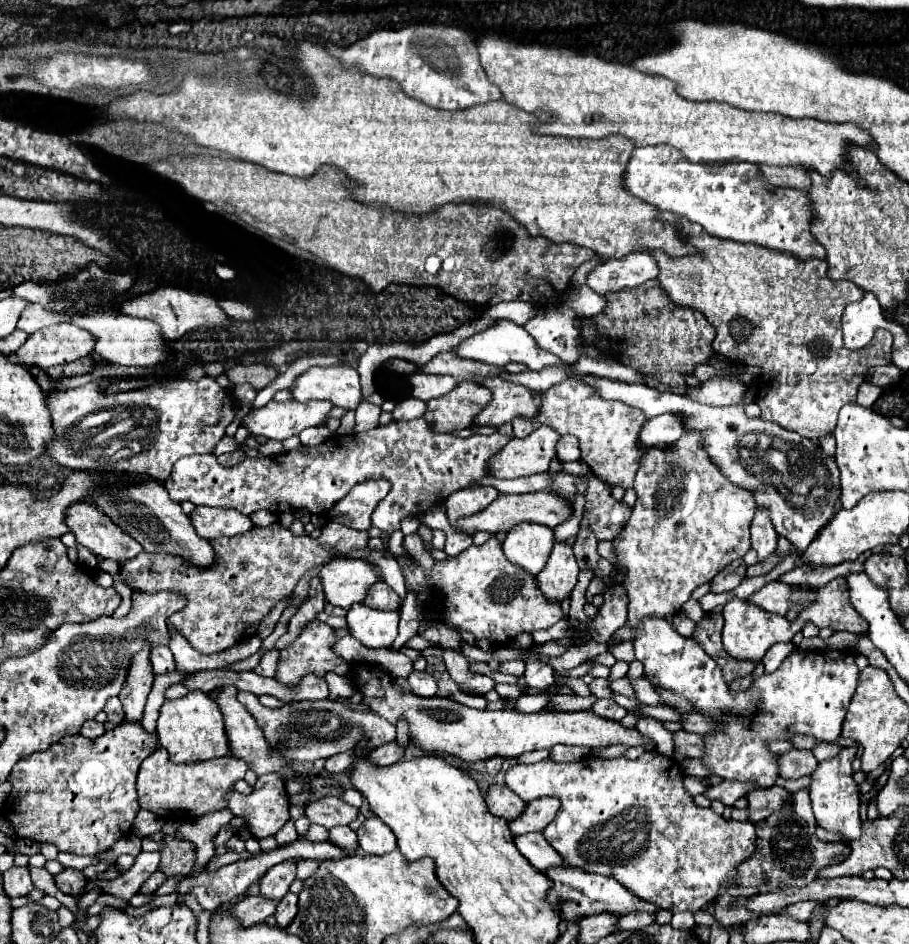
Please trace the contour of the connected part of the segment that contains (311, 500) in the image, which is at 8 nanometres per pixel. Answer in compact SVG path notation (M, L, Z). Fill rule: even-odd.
M418 420L390 422L366 432L340 436L334 434L318 446L304 446L272 458L246 458L244 462L226 468L220 466L214 454L194 454L180 458L168 480L164 482L174 502L192 502L196 506L234 508L244 514L270 510L284 514L292 510L308 510L310 514L328 512L357 483L368 478L384 478L390 482L390 492L374 514L372 526L386 534L400 530L400 522L408 516L422 516L428 508L440 504L450 492L476 486L488 478L488 462L496 456L510 438L500 432L492 436L472 434L460 438L456 434L434 434L428 424Z

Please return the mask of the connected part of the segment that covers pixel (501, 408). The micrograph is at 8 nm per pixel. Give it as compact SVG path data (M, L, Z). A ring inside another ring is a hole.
M502 376L478 378L476 382L492 392L492 400L474 418L476 426L502 426L514 418L536 418L538 406L526 386L514 384Z

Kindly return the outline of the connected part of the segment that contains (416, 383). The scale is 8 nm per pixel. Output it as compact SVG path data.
M416 372L410 376L410 384L412 384L412 396L414 398L430 400L430 398L438 398L438 396L454 390L458 380L454 376Z

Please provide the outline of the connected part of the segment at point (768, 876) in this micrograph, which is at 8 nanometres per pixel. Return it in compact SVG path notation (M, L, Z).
M809 790L794 792L792 806L758 822L756 828L758 828L758 852L752 860L742 864L742 868L738 868L738 886L740 886L738 892L734 892L734 888L730 888L730 892L726 892L716 902L714 918L724 926L742 924L750 918L756 918L754 914L746 912L746 908L730 908L734 898L752 896L752 894L768 892L768 890L776 890L776 888L806 886L812 880L816 880L816 872L820 868L828 866L834 856L840 856L840 860L844 860L850 854L850 848L846 848L846 844L838 844L838 842L828 844L828 842L822 842L814 836L816 820L812 814Z

